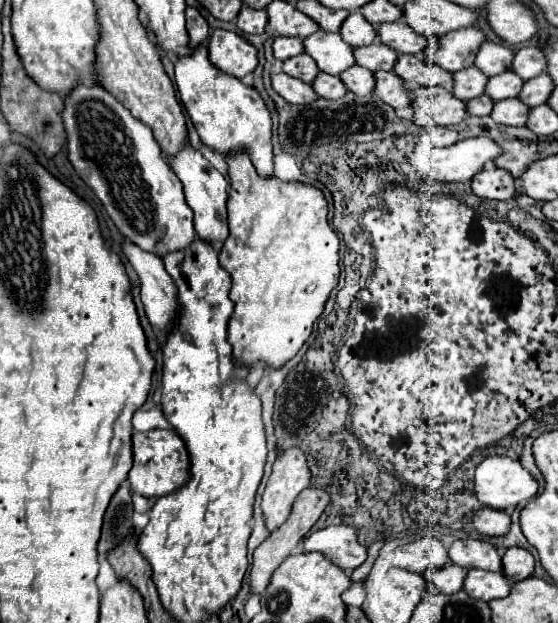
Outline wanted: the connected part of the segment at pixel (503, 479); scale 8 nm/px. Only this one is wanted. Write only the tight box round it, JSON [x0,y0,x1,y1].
[475,456,537,512]

